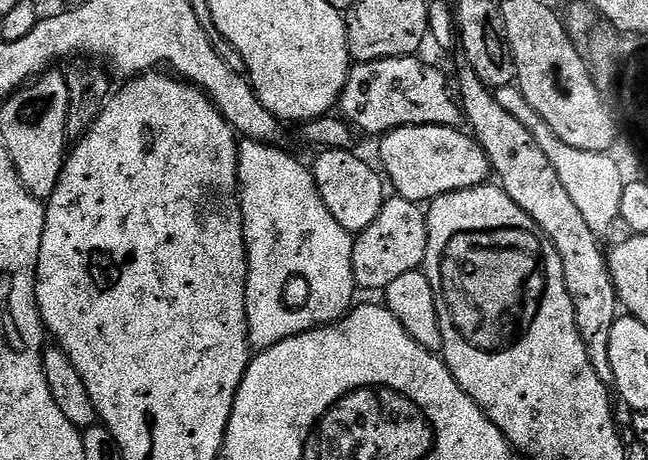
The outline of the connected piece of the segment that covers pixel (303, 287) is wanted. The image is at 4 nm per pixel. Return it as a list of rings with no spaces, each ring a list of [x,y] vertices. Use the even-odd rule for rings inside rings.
[[[257,140],[239,141],[238,182],[240,209],[244,219],[244,241],[248,251],[246,282],[246,314],[248,342],[253,349],[263,350],[291,336],[334,324],[348,315],[353,307],[352,295],[358,292],[352,265],[353,233],[338,226],[334,214],[322,202],[311,167],[295,160],[276,144],[260,144]]]

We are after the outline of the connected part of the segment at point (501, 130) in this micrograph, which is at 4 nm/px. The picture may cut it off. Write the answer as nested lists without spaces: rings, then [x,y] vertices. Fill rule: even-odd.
[[[467,66],[461,68],[456,94],[465,121],[468,120],[472,126],[472,128],[470,127],[471,133],[480,148],[487,154],[489,167],[495,175],[498,174],[501,180],[499,180],[499,183],[504,192],[516,206],[521,206],[526,214],[530,214],[535,224],[543,230],[546,236],[550,238],[555,249],[558,250],[558,254],[562,258],[564,281],[575,306],[575,322],[578,326],[579,336],[583,340],[583,345],[586,346],[587,357],[590,358],[590,364],[594,367],[598,378],[602,379],[604,384],[612,386],[614,385],[614,372],[609,356],[610,331],[613,329],[614,322],[618,319],[620,307],[616,296],[616,288],[613,285],[612,277],[608,274],[607,257],[598,246],[597,240],[599,239],[590,230],[590,226],[583,219],[578,206],[571,201],[569,194],[563,189],[562,182],[559,181],[554,166],[551,166],[549,158],[543,153],[538,142],[534,141],[534,136],[530,134],[526,126],[523,126],[522,122],[518,122],[513,115],[508,114],[498,104],[495,93],[478,78],[472,68]]]

